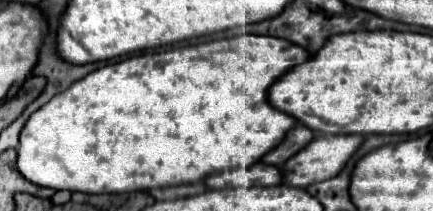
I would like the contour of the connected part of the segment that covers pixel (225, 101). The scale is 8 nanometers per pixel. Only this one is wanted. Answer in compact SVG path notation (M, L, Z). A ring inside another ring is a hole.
M243 34L103 66L31 114L21 130L17 168L33 184L87 194L195 184L223 170L249 168L297 124L293 116L269 104L269 86L307 58L307 50L289 40Z

